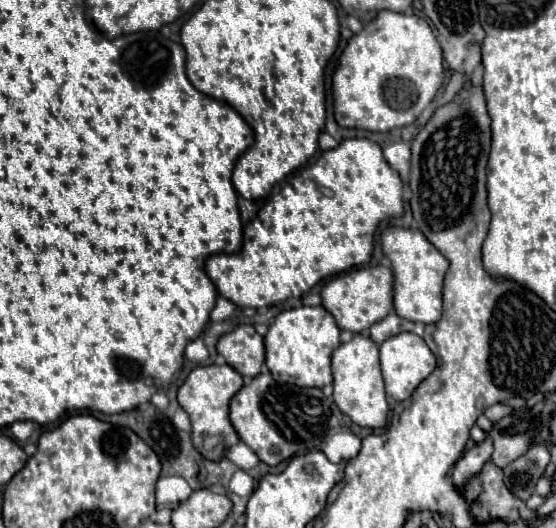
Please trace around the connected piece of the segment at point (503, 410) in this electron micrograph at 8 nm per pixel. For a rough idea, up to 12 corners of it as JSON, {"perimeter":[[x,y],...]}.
{"perimeter":[[498,402],[486,408],[488,420],[500,418],[514,412],[512,406]]}

